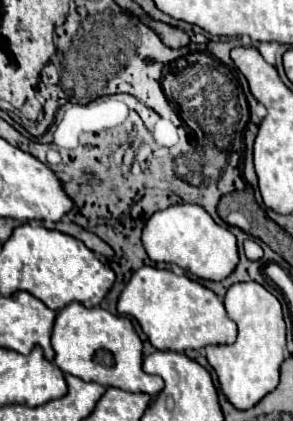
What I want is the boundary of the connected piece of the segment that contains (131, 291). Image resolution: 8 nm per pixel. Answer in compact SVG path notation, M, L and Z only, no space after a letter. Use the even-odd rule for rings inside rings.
M157 267L137 269L119 295L117 311L119 311L119 315L135 317L155 349L171 349L171 351L203 349L205 345L233 343L237 337L237 323L233 319L229 319L229 315L223 307L223 301L211 289L203 287L201 283L197 283L185 275L175 275L169 269L157 269Z

